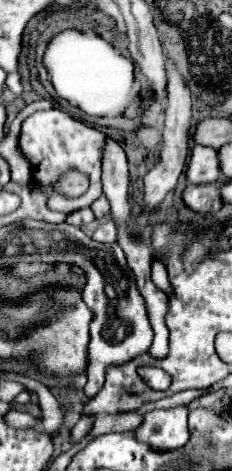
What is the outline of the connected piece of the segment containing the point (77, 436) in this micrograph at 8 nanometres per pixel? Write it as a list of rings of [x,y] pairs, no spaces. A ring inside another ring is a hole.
[[[81,415],[81,417],[79,417],[79,421],[75,423],[75,427],[71,429],[71,435],[69,435],[71,443],[79,443],[81,439],[85,439],[85,437],[89,435],[89,431],[91,431],[93,423],[95,423],[95,417],[93,417],[93,419],[89,419],[89,415]]]

